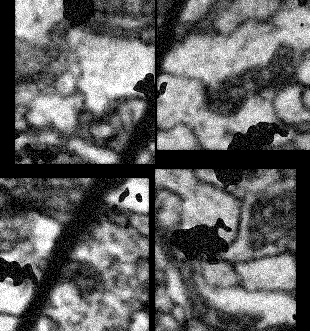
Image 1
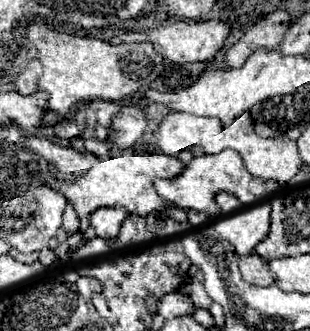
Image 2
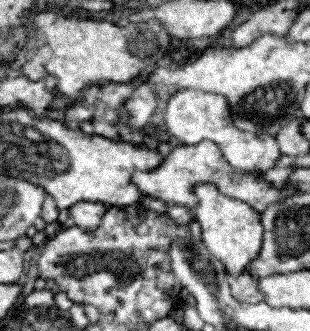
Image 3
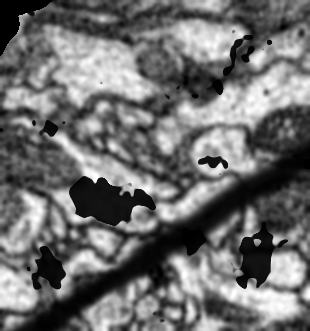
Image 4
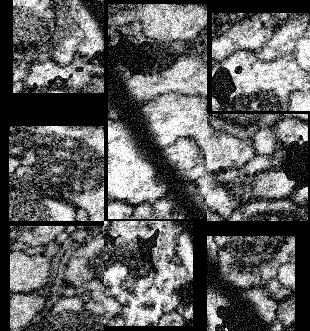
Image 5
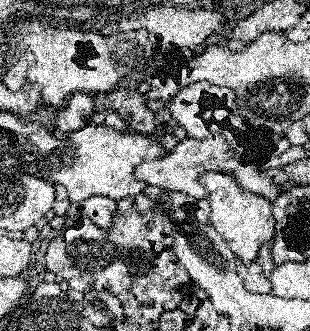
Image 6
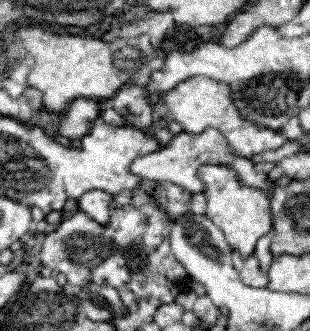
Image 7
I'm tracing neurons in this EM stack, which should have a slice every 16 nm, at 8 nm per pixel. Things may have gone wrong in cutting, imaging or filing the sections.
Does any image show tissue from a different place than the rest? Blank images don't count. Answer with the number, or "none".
none

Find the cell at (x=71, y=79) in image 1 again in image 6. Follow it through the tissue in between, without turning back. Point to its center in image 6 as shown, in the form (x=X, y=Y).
(x=17, y=74)

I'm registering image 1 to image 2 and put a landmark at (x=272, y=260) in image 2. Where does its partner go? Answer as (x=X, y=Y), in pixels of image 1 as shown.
(x=237, y=262)

